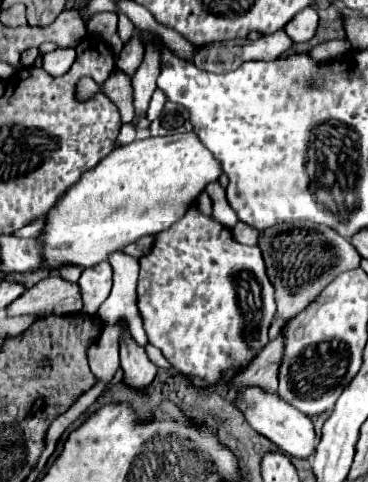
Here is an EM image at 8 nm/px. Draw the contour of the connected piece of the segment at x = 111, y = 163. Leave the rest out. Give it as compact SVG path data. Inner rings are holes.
M183 133L173 137L147 137L135 139L129 145L123 145L103 157L95 167L87 169L77 183L73 183L49 209L47 221L37 237L43 245L43 263L41 269L51 275L59 275L63 265L77 265L81 269L95 267L105 261L111 253L121 251L125 245L135 243L139 237L157 235L175 221L179 221L189 207L189 201L195 201L207 183L217 181L221 175L221 165L215 157L201 145L195 133Z

